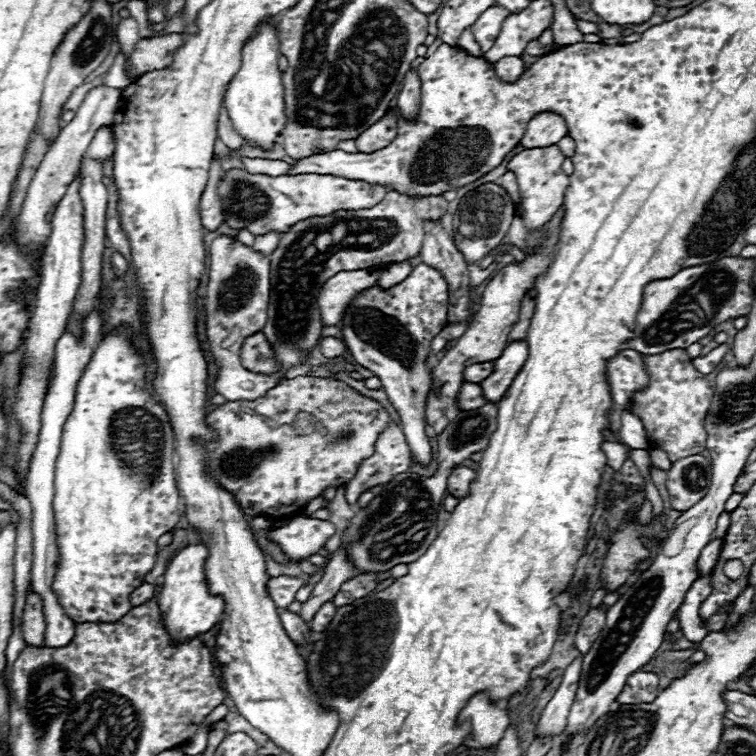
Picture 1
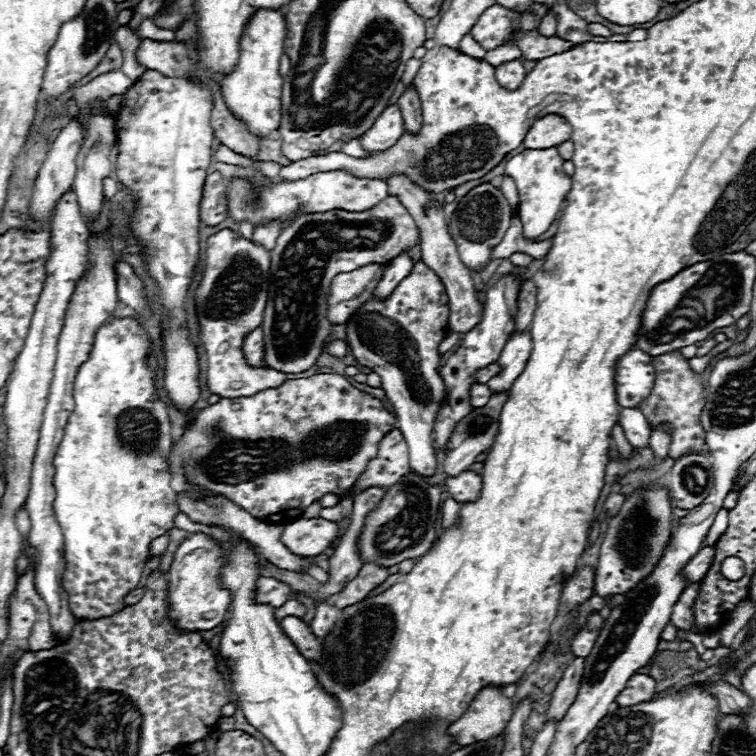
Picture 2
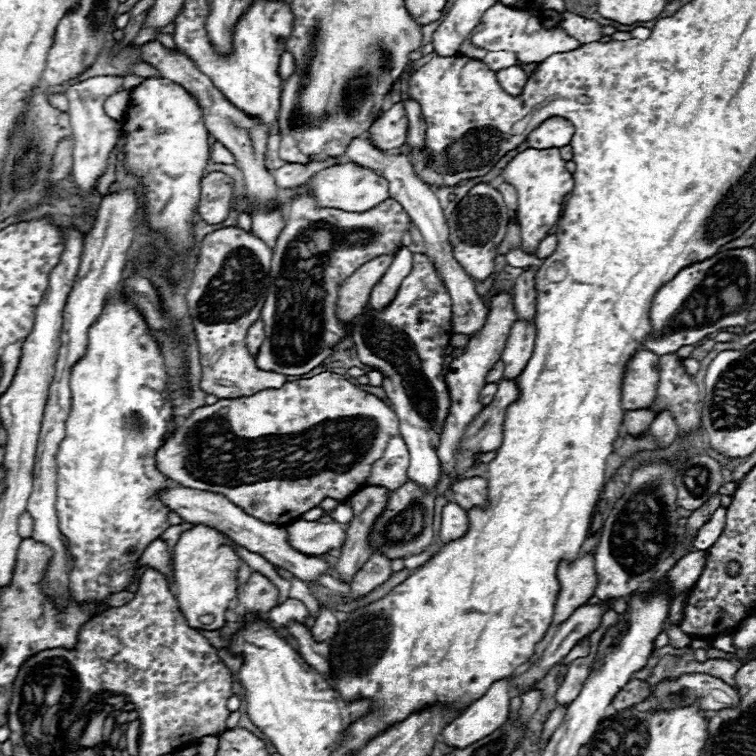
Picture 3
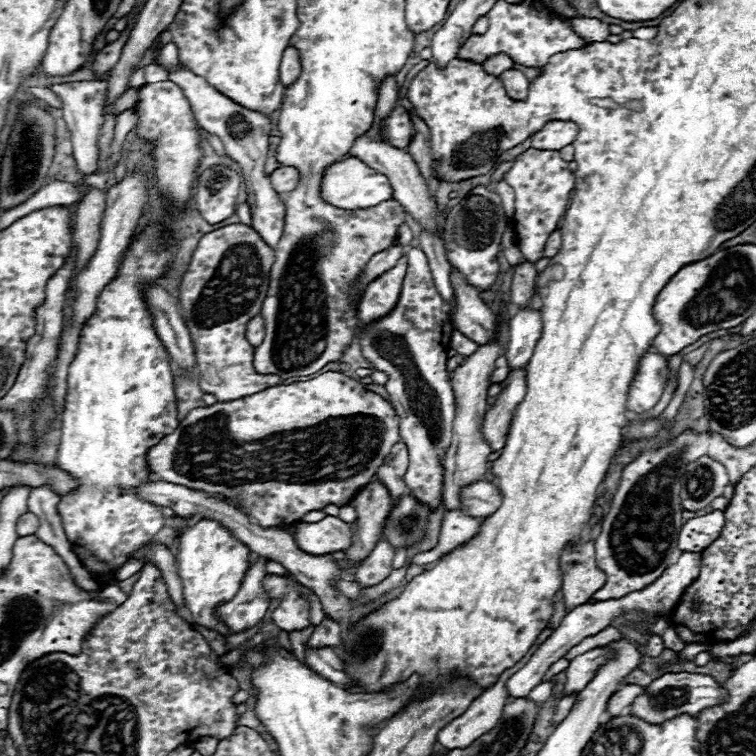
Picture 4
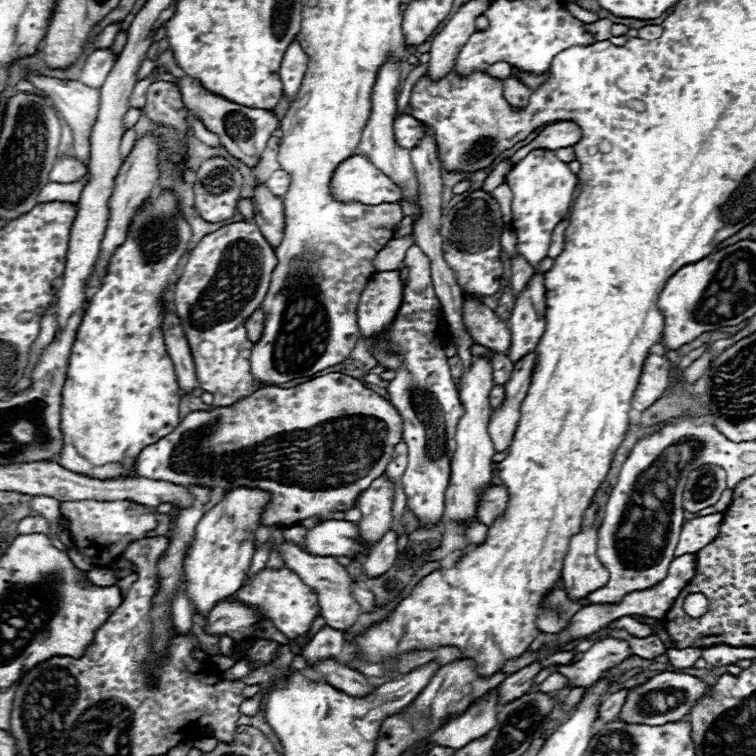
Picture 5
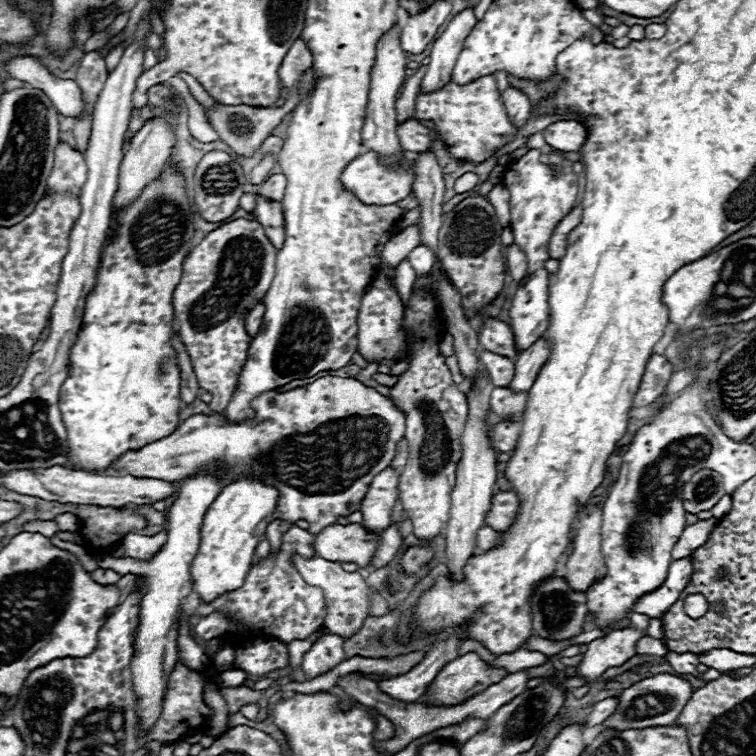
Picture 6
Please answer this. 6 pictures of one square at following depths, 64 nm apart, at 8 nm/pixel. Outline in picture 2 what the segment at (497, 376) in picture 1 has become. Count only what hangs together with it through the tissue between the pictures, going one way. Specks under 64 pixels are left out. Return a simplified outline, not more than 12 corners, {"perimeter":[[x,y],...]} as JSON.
{"perimeter":[[528,332],[512,334],[498,360],[500,372],[486,382],[504,392],[522,374],[532,352]]}

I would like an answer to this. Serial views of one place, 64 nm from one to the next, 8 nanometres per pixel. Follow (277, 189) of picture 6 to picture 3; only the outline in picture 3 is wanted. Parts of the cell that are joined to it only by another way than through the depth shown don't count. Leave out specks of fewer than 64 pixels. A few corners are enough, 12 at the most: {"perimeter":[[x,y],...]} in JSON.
{"perimeter":[[346,158],[284,164],[274,170],[278,188],[296,188],[312,174]]}

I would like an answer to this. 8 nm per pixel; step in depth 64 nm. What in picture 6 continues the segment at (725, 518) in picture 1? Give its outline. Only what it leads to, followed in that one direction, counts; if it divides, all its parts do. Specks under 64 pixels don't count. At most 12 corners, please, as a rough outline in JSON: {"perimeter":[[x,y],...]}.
{"perimeter":[[718,518],[686,526],[672,558],[690,556],[708,542]]}

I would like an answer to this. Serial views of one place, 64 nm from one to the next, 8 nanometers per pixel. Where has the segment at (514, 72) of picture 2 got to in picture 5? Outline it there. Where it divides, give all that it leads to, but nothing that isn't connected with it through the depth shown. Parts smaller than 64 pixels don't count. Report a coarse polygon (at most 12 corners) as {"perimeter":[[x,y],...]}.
{"perimeter":[[518,76],[504,80],[504,98],[512,106],[524,108],[530,88]]}

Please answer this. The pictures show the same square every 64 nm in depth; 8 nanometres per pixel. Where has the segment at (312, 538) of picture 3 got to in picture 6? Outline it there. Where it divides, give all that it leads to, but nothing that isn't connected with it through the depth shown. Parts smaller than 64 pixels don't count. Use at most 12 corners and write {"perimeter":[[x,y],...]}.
{"perimeter":[[360,524],[314,534],[314,550],[332,562],[368,566],[380,536]]}

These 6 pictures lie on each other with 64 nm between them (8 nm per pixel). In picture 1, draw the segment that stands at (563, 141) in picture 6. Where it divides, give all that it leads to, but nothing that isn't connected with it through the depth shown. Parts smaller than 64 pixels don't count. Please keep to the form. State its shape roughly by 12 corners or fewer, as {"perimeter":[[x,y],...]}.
{"perimeter":[[540,112],[528,122],[520,144],[556,144],[568,128],[562,116]]}

